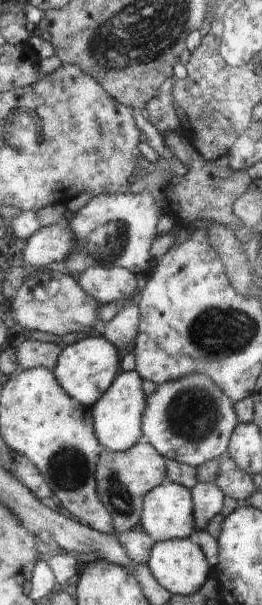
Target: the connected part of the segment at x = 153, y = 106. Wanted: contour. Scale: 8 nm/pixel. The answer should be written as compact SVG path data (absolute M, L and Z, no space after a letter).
M165 80L157 95L149 100L145 116L162 135L168 131L182 131L180 116L173 104L173 80Z

